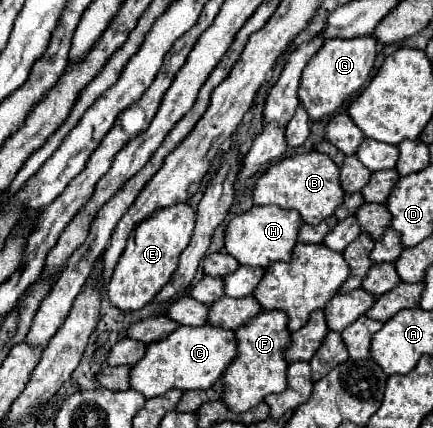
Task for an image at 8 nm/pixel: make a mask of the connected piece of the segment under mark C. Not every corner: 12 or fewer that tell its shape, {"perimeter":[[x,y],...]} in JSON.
{"perimeter":[[179,327],[147,347],[131,387],[147,399],[209,389],[235,331]]}

